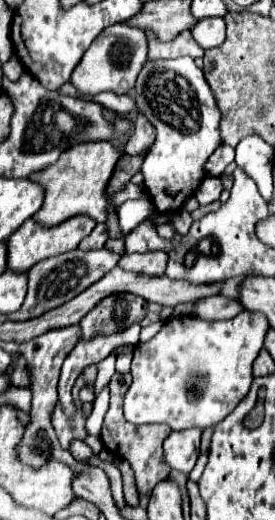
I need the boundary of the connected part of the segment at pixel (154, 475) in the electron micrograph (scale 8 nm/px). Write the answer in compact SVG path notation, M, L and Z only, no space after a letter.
M115 373L109 387L111 387L111 401L109 401L109 411L105 413L105 421L103 421L103 429L101 429L101 441L103 447L113 453L113 455L121 455L123 459L127 459L131 463L131 469L135 473L135 483L137 483L137 491L139 495L149 495L153 491L153 487L167 479L171 469L167 469L167 463L163 461L163 441L169 437L171 429L167 425L131 425L129 421L125 421L123 417L123 397L127 393L131 385L131 375L125 373Z

